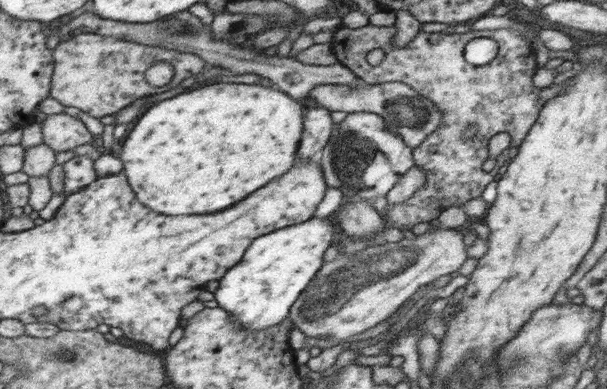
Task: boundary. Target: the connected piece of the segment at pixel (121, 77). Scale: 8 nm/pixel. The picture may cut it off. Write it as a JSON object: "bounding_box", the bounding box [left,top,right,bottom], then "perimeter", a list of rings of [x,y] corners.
{"bounding_box":[51,33,208,117],"perimeter":[[[82,33],[72,39],[62,40],[53,50],[55,70],[51,97],[67,107],[77,107],[93,117],[115,115],[144,95],[164,93],[166,86],[154,87],[146,82],[146,73],[154,64],[170,62],[175,69],[170,89],[178,87],[184,79],[198,75],[208,67],[199,55],[182,53],[165,46],[133,42],[122,37],[108,37],[98,33]]]}

